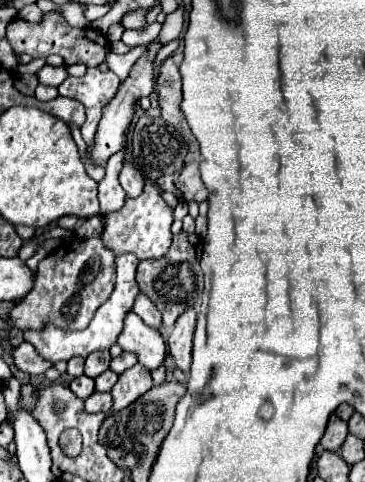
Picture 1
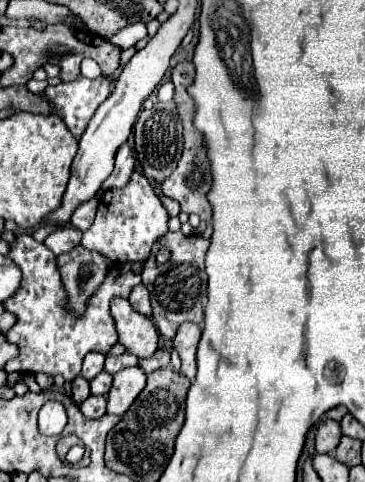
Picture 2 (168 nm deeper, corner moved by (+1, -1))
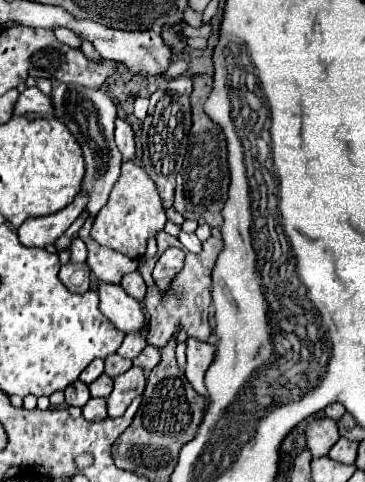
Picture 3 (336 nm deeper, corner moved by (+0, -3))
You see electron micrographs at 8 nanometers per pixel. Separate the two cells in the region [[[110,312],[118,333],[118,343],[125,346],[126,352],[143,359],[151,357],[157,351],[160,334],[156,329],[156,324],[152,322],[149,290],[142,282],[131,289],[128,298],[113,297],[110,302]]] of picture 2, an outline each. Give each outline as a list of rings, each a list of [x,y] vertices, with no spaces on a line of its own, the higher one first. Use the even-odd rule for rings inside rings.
[[[142,282],[131,289],[128,300],[135,311],[152,318],[149,290]]]
[[[113,297],[110,302],[110,312],[118,333],[118,343],[125,346],[126,352],[143,359],[151,357],[157,351],[160,334],[158,333],[158,329],[156,329],[156,324],[152,322],[152,318],[135,311],[131,303],[129,303],[128,298]]]

